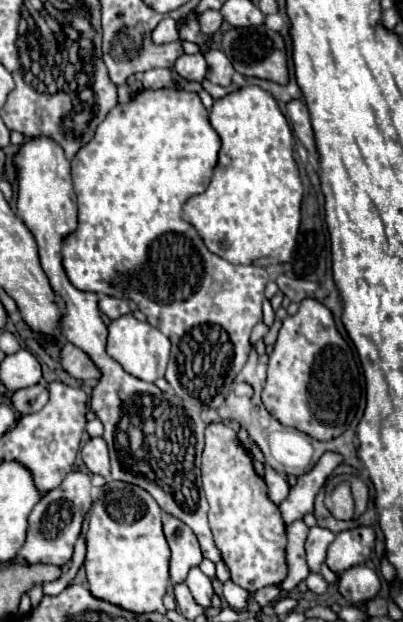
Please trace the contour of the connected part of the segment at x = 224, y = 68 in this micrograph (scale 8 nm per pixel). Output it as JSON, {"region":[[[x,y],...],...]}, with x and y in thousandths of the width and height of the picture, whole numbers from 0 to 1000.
{"region":[[[516,80],[506,87],[506,93],[516,100],[511,129],[521,129],[526,135],[541,135],[541,138],[571,138],[576,119],[581,119],[581,106],[566,100],[561,87],[551,80]]]}

